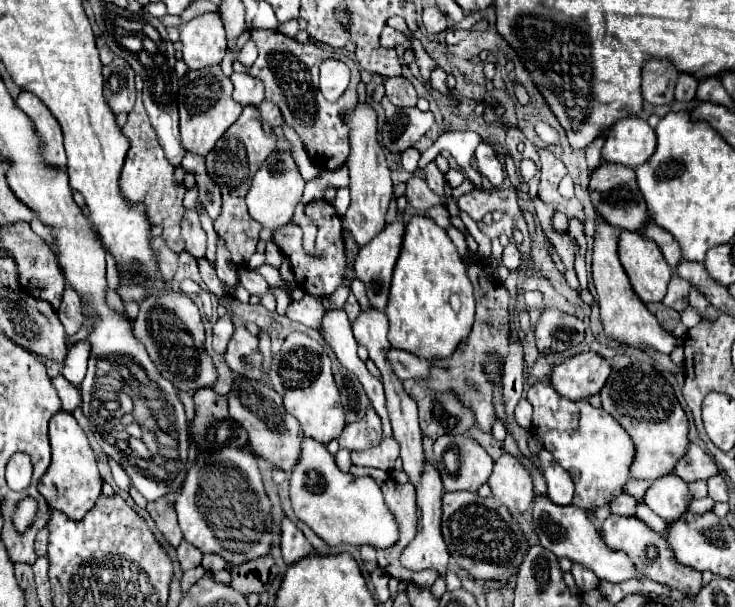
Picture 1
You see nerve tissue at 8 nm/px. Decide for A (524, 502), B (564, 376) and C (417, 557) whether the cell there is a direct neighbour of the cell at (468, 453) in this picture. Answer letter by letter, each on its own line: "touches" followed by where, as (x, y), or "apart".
A: touches (491, 471)
B: apart
C: touches (439, 475)

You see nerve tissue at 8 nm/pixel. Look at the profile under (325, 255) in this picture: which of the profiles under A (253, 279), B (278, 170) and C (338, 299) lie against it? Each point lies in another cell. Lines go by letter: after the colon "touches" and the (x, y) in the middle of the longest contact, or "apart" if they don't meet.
A: apart
B: touches (282, 227)
C: touches (334, 290)

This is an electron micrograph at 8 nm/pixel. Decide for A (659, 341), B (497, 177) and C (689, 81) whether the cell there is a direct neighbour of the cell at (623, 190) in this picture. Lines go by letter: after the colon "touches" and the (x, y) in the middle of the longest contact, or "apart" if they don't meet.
A: touches (611, 225)
B: apart
C: apart

